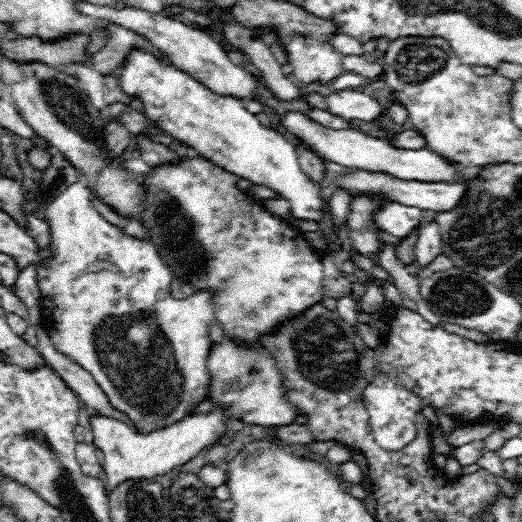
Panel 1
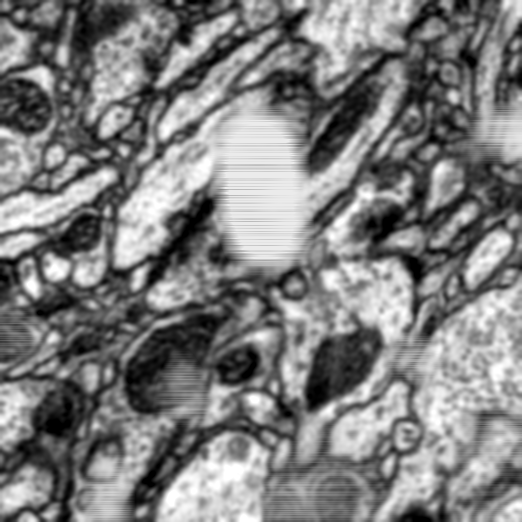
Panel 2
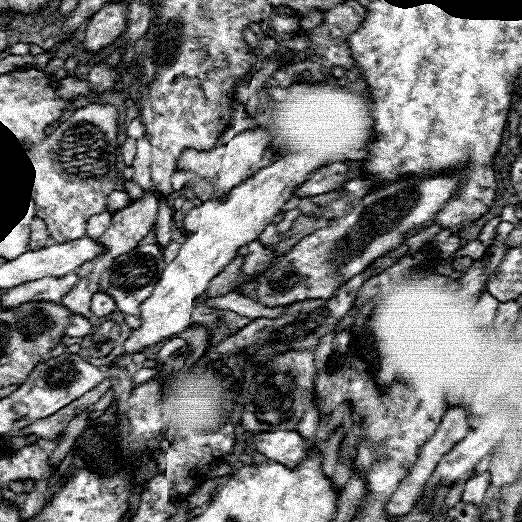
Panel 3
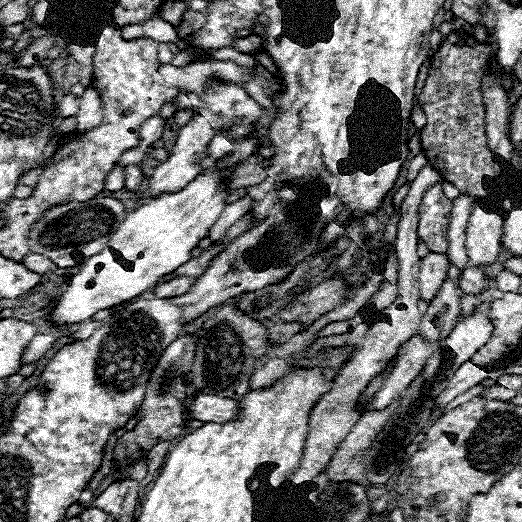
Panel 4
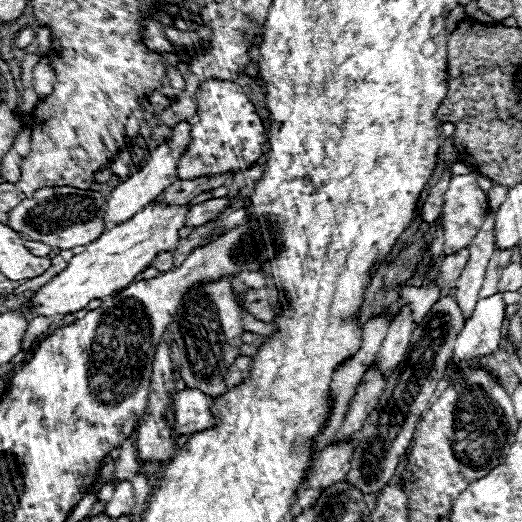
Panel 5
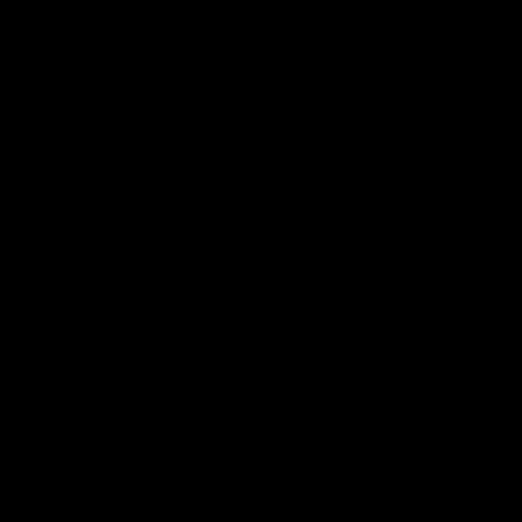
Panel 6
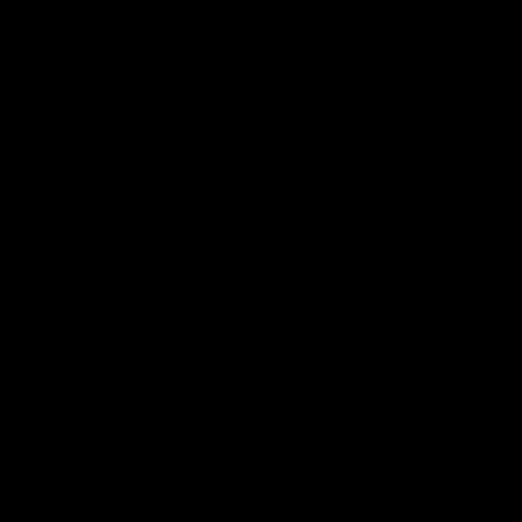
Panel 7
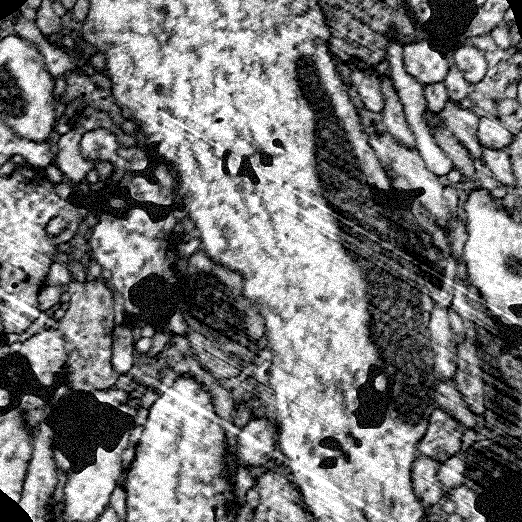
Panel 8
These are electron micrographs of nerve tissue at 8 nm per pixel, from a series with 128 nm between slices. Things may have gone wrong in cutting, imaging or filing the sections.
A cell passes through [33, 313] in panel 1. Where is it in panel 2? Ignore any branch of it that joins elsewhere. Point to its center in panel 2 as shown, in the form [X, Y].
[467, 211]

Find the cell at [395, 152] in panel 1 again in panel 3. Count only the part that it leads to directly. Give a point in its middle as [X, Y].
[58, 260]

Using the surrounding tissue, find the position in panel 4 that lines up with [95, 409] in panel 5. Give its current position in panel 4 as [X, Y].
[101, 411]

